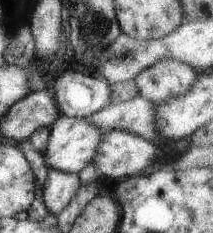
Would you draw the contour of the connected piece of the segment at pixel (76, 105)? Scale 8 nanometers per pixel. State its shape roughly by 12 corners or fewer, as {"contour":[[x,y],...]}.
{"contour":[[62,70],[49,86],[61,114],[85,119],[109,103],[107,79]]}

